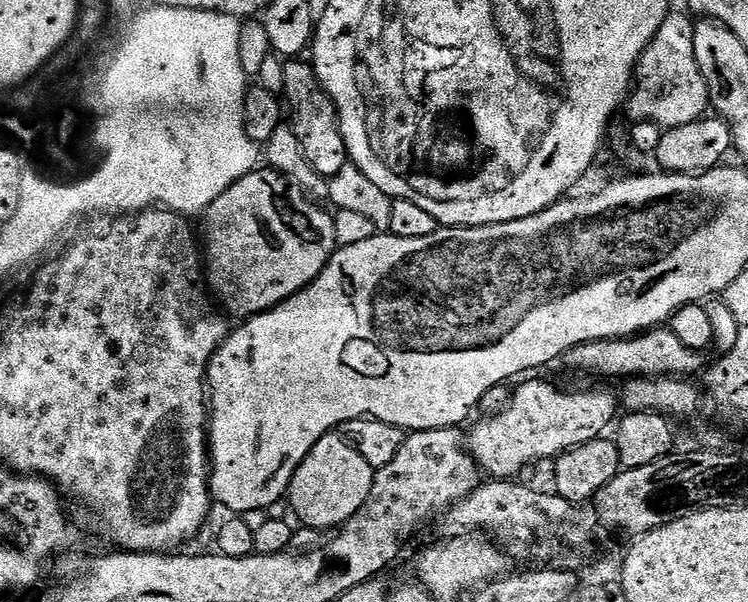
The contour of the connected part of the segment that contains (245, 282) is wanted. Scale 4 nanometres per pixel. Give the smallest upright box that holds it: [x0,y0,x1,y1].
[202,170,338,318]

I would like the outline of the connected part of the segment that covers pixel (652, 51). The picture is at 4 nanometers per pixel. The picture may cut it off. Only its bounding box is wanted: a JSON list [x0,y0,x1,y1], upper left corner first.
[626,11,709,130]

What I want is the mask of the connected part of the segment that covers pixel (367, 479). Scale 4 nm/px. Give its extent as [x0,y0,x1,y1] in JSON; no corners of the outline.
[286,436,376,530]

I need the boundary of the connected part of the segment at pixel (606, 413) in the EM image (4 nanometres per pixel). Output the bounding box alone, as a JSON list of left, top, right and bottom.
[467,378,618,480]

